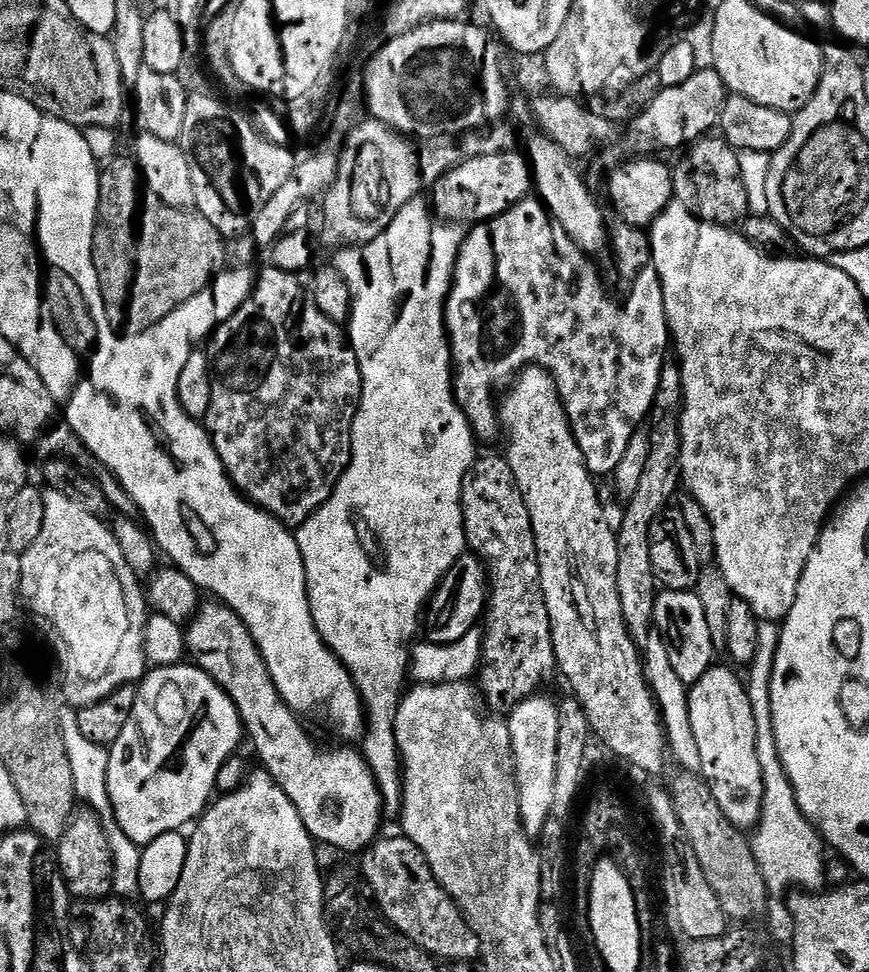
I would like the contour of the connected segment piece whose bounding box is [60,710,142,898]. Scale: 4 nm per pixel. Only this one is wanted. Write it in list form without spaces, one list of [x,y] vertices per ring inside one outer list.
[[[65,711],[60,717],[60,726],[64,730],[66,750],[70,754],[70,766],[74,770],[76,779],[76,794],[81,801],[84,800],[89,809],[100,817],[102,826],[106,830],[106,838],[110,842],[110,850],[114,858],[114,886],[113,893],[120,898],[136,898],[140,896],[140,854],[141,845],[130,842],[126,838],[126,830],[118,826],[118,818],[114,814],[114,806],[110,802],[110,786],[108,785],[108,754],[109,749],[103,744],[90,742],[90,738],[84,737],[78,726],[76,712]]]

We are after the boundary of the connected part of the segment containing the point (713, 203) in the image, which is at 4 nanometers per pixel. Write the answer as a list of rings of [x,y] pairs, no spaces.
[[[709,134],[695,141],[684,154],[684,161],[672,170],[675,203],[686,206],[686,210],[699,220],[725,226],[739,225],[750,212],[748,181],[742,178],[740,153],[719,135]]]

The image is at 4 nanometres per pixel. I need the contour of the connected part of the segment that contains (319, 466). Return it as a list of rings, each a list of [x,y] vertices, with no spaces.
[[[268,266],[268,267],[265,267],[265,268],[266,268],[266,270],[265,270],[265,272],[264,272],[264,273],[263,273],[263,272],[262,272],[262,271],[261,271],[261,272],[260,272],[260,273],[259,273],[259,275],[257,275],[257,277],[256,277],[256,287],[255,287],[255,288],[253,288],[253,290],[252,290],[252,295],[251,295],[251,296],[249,296],[249,298],[248,298],[248,301],[246,301],[246,303],[244,303],[244,305],[242,305],[242,306],[241,306],[241,307],[240,307],[240,309],[239,309],[239,310],[238,310],[238,311],[237,311],[237,312],[236,312],[236,313],[234,313],[234,314],[233,314],[233,315],[232,315],[232,317],[230,317],[230,319],[228,319],[228,320],[227,320],[227,321],[226,321],[226,322],[222,322],[222,323],[221,323],[221,324],[220,324],[220,327],[219,327],[219,328],[217,328],[217,329],[216,329],[216,331],[215,331],[215,332],[213,332],[213,333],[212,333],[212,335],[211,335],[211,337],[210,337],[210,345],[211,345],[211,344],[212,344],[212,348],[211,348],[211,347],[210,347],[210,359],[211,359],[211,362],[212,362],[212,371],[213,371],[213,373],[212,373],[212,401],[211,401],[211,402],[210,402],[210,410],[209,410],[209,411],[208,411],[208,414],[207,414],[207,417],[206,417],[206,427],[207,427],[207,430],[208,430],[208,436],[209,436],[209,438],[210,438],[210,439],[211,439],[211,440],[212,440],[212,445],[213,445],[213,446],[214,446],[214,450],[215,450],[215,451],[216,451],[216,453],[217,453],[217,454],[218,454],[218,458],[219,458],[219,459],[220,459],[220,461],[221,461],[221,462],[222,462],[222,466],[223,466],[223,467],[224,467],[224,468],[225,468],[225,469],[226,469],[226,471],[227,471],[227,472],[228,472],[228,476],[229,476],[229,477],[230,477],[230,479],[232,479],[232,482],[233,482],[233,484],[235,484],[235,485],[236,485],[236,491],[237,491],[237,492],[239,492],[239,493],[240,493],[240,495],[241,495],[241,496],[243,496],[243,497],[245,497],[245,498],[247,498],[247,499],[248,499],[248,500],[249,500],[249,501],[251,501],[251,503],[253,503],[253,504],[255,504],[255,505],[256,505],[256,507],[258,507],[258,508],[263,508],[263,509],[264,509],[264,511],[266,511],[266,512],[269,512],[269,514],[270,514],[270,515],[272,515],[272,516],[274,516],[274,517],[276,517],[276,519],[277,519],[277,520],[279,520],[279,521],[280,521],[280,523],[281,523],[281,524],[286,524],[286,525],[289,525],[289,526],[299,526],[299,525],[302,525],[302,524],[304,524],[304,523],[305,523],[305,522],[307,522],[307,520],[309,520],[309,518],[310,518],[310,517],[311,517],[311,516],[312,516],[312,515],[313,515],[313,514],[315,514],[315,512],[317,512],[317,510],[318,510],[318,509],[319,509],[319,508],[320,508],[320,507],[321,507],[321,506],[322,506],[322,505],[324,505],[324,503],[326,503],[326,502],[327,502],[327,501],[328,501],[328,499],[329,499],[329,498],[331,498],[331,497],[332,497],[332,492],[333,492],[333,490],[334,490],[334,489],[336,489],[336,483],[337,483],[337,482],[339,482],[339,480],[340,480],[340,479],[341,479],[341,478],[342,478],[342,474],[343,474],[343,473],[344,473],[344,471],[346,471],[346,469],[348,469],[348,463],[349,463],[349,462],[351,462],[351,460],[352,460],[352,427],[353,427],[353,426],[354,426],[354,418],[355,418],[355,417],[356,417],[356,411],[357,411],[357,410],[358,410],[358,406],[359,406],[359,405],[360,405],[360,395],[361,395],[361,394],[362,394],[362,374],[361,374],[361,373],[360,373],[360,363],[359,363],[359,362],[358,362],[358,358],[357,358],[357,357],[356,357],[356,355],[355,355],[355,354],[354,354],[354,350],[353,350],[353,349],[352,349],[352,345],[351,345],[351,343],[350,343],[350,341],[349,341],[349,339],[348,339],[348,337],[347,337],[347,335],[346,335],[346,332],[345,332],[345,329],[344,329],[344,328],[343,328],[343,327],[341,327],[341,325],[338,325],[338,324],[335,324],[335,323],[334,323],[334,321],[333,321],[333,320],[331,320],[331,319],[330,319],[330,318],[326,318],[326,314],[322,314],[322,310],[320,310],[320,309],[319,309],[319,308],[318,308],[318,302],[317,302],[317,301],[316,301],[316,298],[315,298],[315,283],[314,283],[314,280],[313,280],[313,277],[312,277],[312,276],[311,276],[311,275],[309,275],[309,273],[308,273],[308,272],[287,272],[287,271],[286,271],[286,270],[282,270],[282,269],[281,269],[281,268],[274,268],[274,267],[271,267],[271,266]]]

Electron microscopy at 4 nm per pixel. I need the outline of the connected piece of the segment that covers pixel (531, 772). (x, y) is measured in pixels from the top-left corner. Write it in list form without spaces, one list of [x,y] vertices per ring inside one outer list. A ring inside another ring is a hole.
[[[545,694],[526,698],[511,709],[506,723],[512,738],[512,754],[516,758],[516,782],[520,787],[520,809],[524,828],[529,836],[536,838],[543,833],[546,822],[553,815],[554,778],[558,762],[558,718],[557,701]]]

